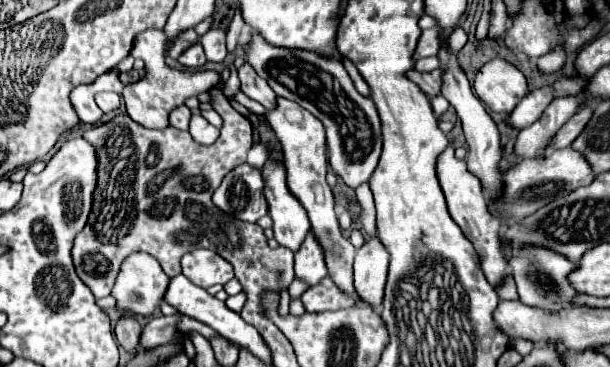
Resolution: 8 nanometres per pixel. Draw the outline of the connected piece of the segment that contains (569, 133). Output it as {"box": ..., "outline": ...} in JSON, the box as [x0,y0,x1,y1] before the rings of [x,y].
{"box":[552,106,592,150],"outline":[[[586,106],[586,108],[580,108],[580,112],[576,112],[558,132],[556,132],[556,138],[552,138],[552,148],[556,150],[556,148],[568,148],[572,142],[574,142],[574,138],[584,130],[584,126],[586,126],[586,122],[590,120],[590,116],[592,116],[592,106]]]}

